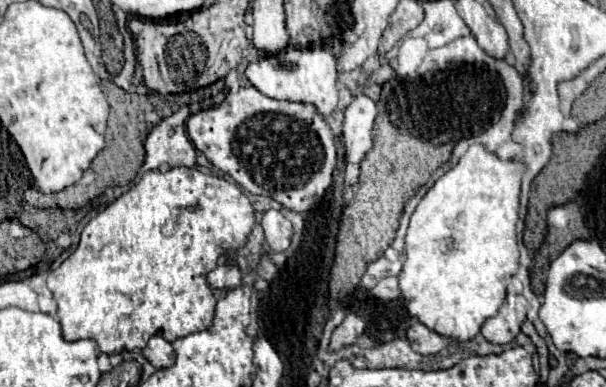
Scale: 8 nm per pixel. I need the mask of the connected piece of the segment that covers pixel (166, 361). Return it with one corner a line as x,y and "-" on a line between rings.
158,335
148,341
148,345
146,345
146,349
142,351
142,355
144,355
156,369
170,367
170,365
174,365
174,359
176,359
172,345
170,345
166,339
158,337

